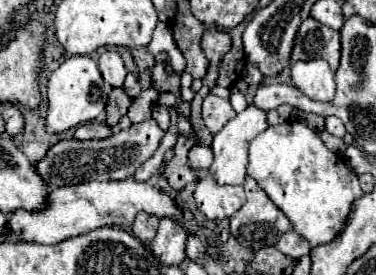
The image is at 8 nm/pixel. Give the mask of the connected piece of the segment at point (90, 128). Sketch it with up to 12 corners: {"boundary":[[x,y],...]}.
{"boundary":[[102,123],[80,125],[74,139],[106,139],[112,129]]}

